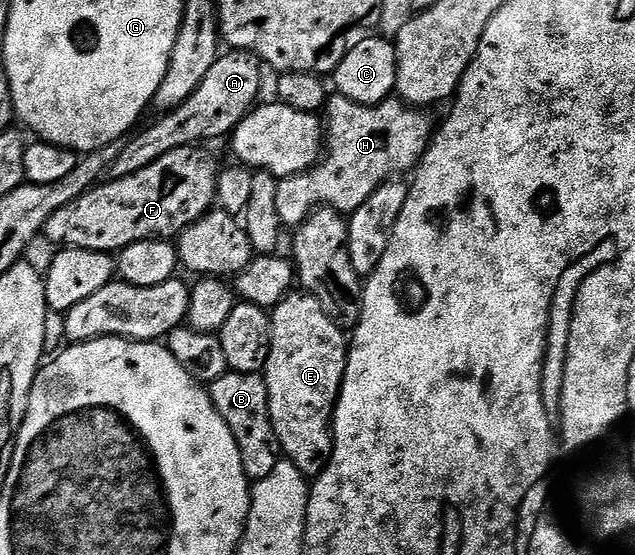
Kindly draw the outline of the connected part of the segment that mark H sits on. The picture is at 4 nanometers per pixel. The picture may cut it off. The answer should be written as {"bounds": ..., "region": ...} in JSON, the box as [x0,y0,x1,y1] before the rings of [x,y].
{"bounds":[278,94,434,226],"region":[[[339,94],[329,95],[326,101],[326,113],[328,112],[329,120],[326,120],[326,135],[322,140],[322,158],[317,160],[312,167],[307,168],[304,172],[299,172],[296,176],[285,176],[278,183],[278,214],[280,215],[281,225],[299,226],[304,223],[304,220],[317,208],[323,206],[325,208],[333,208],[334,211],[341,214],[351,214],[354,210],[358,210],[358,206],[362,206],[362,202],[366,202],[366,198],[370,198],[370,194],[378,188],[378,186],[385,183],[387,180],[399,177],[400,172],[411,173],[413,169],[419,165],[420,161],[424,158],[424,151],[428,149],[429,144],[432,143],[432,137],[434,135],[434,123],[427,116],[427,111],[421,110],[416,106],[409,106],[399,98],[389,98],[383,100],[380,104],[359,104],[354,102],[350,98],[341,96]]]}

